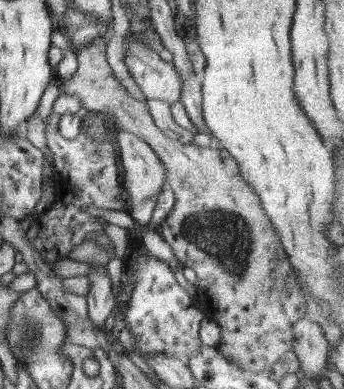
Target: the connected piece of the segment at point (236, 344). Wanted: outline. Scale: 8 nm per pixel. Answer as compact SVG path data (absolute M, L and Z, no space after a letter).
M98 35L93 44L77 53L78 71L71 78L61 78L59 91L78 97L89 111L109 113L115 130L124 130L138 136L156 152L166 170L165 183L175 197L174 207L157 228L164 241L170 245L176 259L183 267L190 267L198 280L197 304L208 319L218 323L220 342L218 349L225 358L232 358L245 370L258 373L278 367L281 357L294 348L294 325L305 318L306 301L297 285L297 277L282 247L280 236L254 188L241 176L236 158L220 146L201 147L184 144L168 138L153 122L146 103L132 98L119 84L106 58L109 35Z

